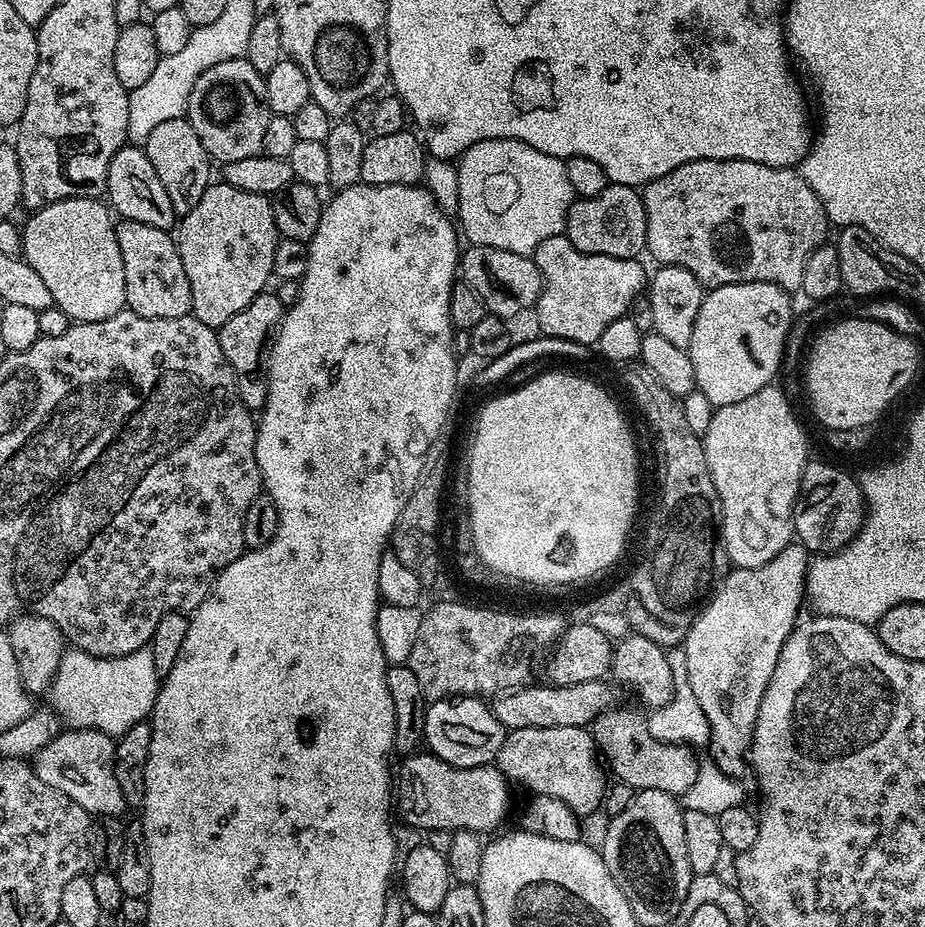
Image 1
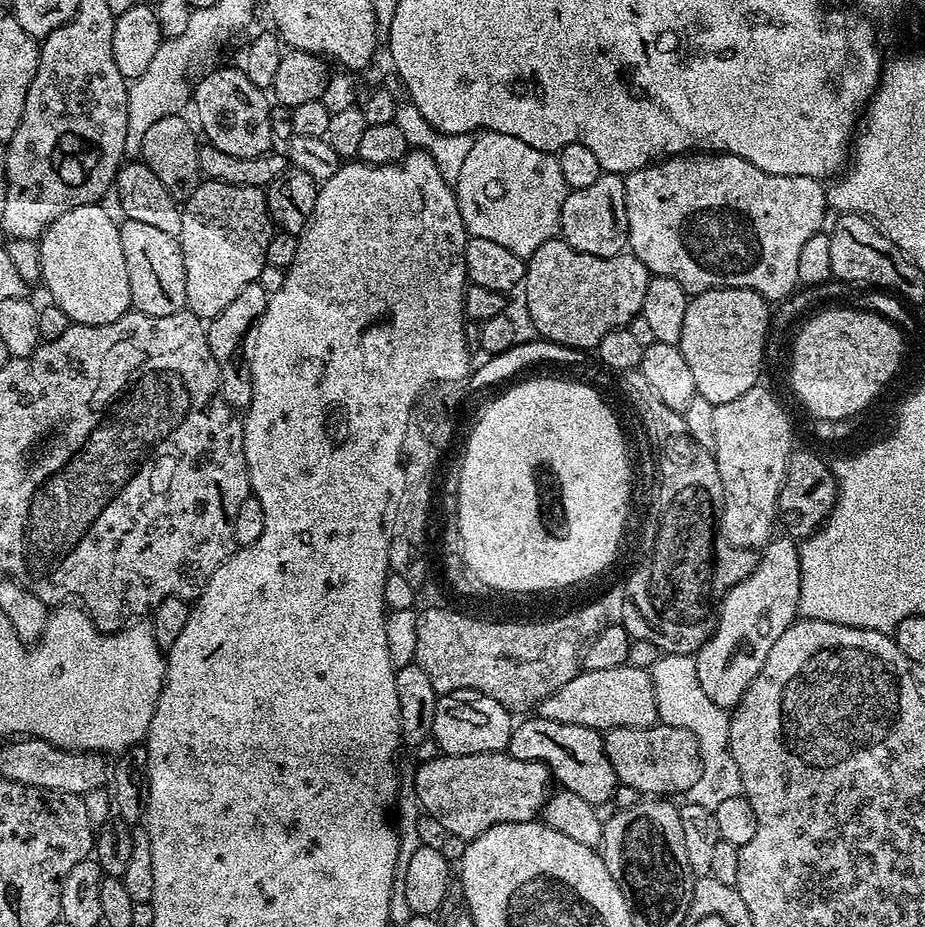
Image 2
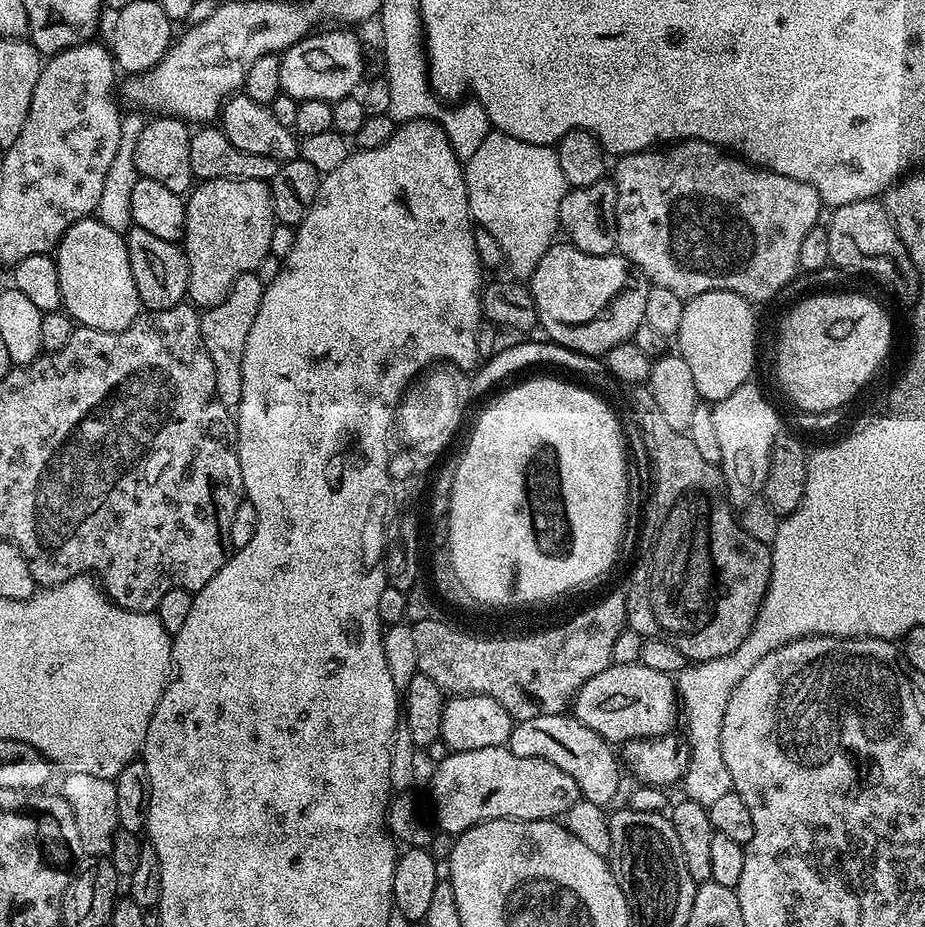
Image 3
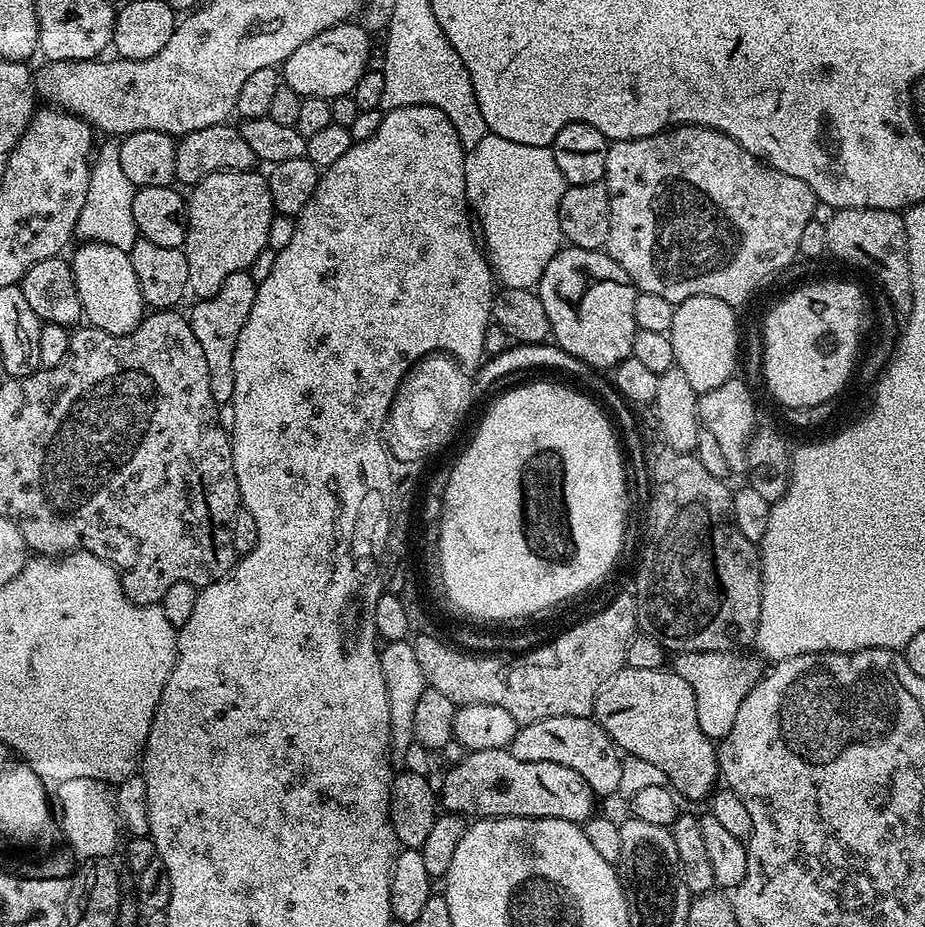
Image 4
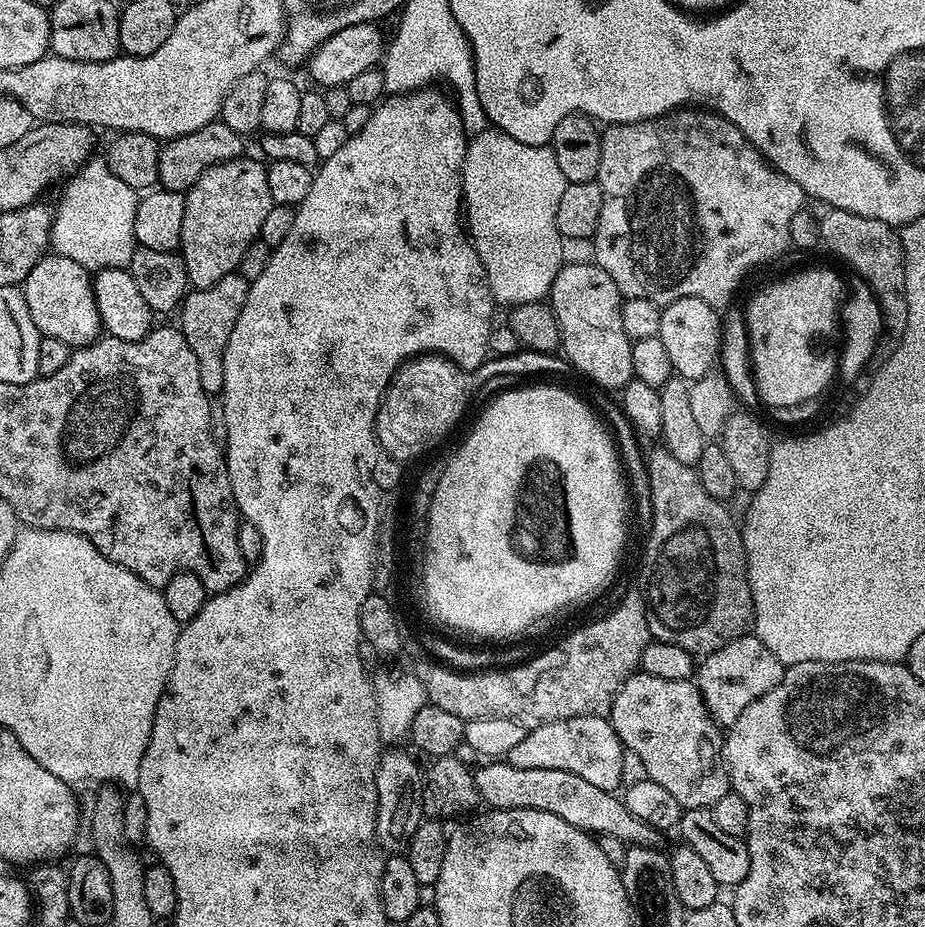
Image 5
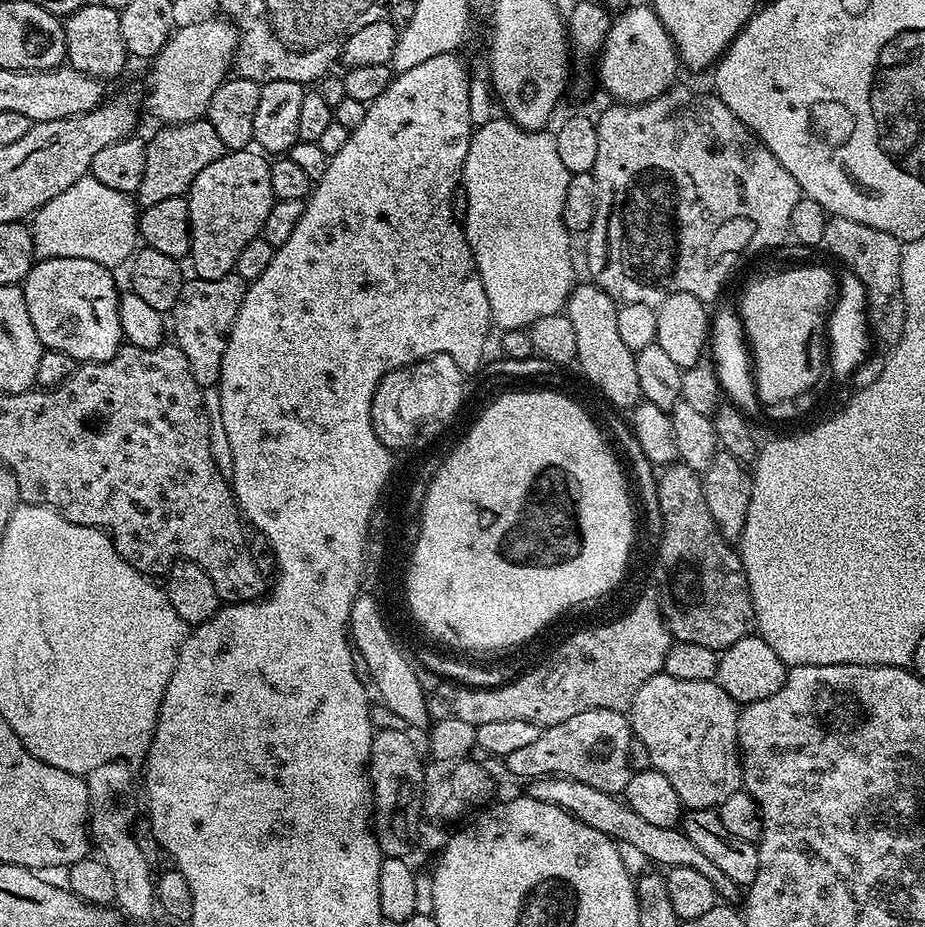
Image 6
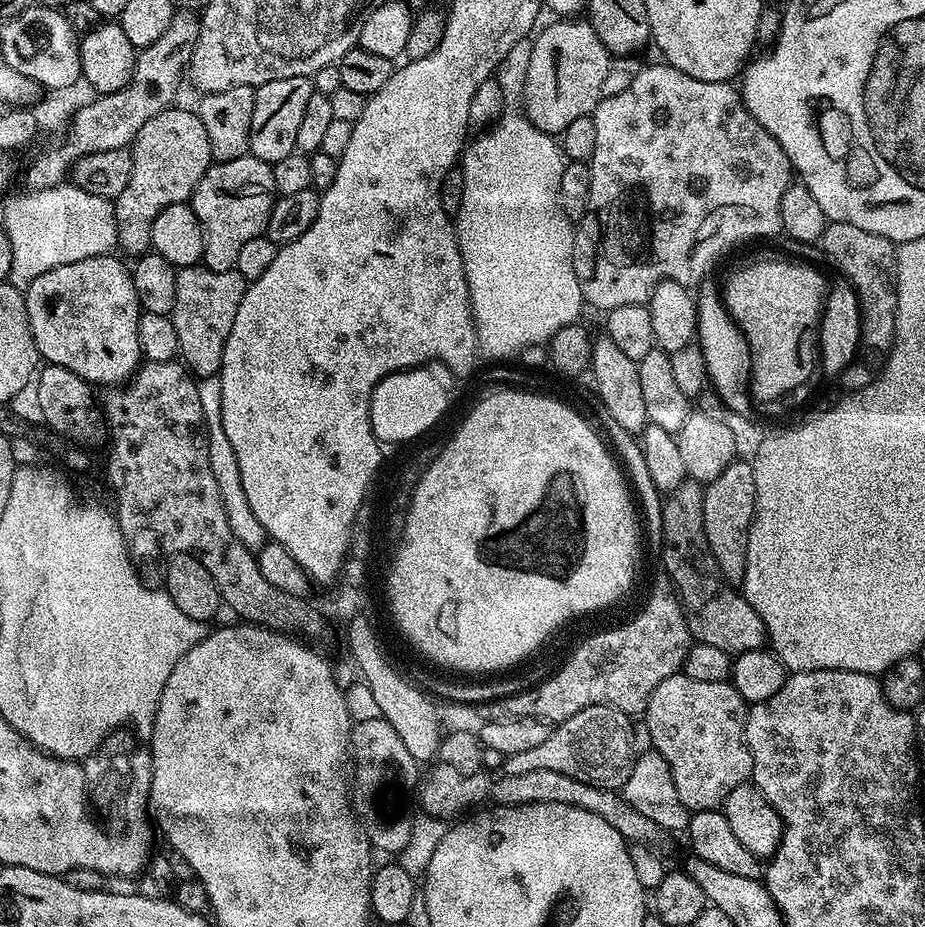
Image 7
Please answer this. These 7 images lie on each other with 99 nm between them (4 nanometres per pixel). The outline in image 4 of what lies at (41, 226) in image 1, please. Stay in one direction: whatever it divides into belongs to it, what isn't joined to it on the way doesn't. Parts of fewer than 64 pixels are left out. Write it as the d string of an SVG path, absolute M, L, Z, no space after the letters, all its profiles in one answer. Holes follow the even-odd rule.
M88 242L84 246L70 256L83 315L91 327L106 334L129 336L146 315L146 305L138 286L138 274L134 274L132 257L127 251L110 244Z

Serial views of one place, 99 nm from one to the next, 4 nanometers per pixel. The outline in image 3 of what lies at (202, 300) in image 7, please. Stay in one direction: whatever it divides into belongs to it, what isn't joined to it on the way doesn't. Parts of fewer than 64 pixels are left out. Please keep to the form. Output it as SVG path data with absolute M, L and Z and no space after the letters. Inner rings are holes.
M247 272L230 286L226 298L218 302L218 306L207 309L200 317L200 337L206 346L206 354L210 354L210 362L214 362L214 386L216 397L222 406L235 410L242 398L242 354L246 350L246 338L250 335L250 326L254 326L254 318L258 318L258 306L262 306L262 294L265 284L258 282L255 272Z

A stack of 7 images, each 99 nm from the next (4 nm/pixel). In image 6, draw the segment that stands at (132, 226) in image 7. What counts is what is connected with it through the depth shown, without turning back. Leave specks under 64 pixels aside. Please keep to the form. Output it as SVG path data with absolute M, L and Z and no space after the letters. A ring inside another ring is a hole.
M207 118L188 120L185 124L164 124L146 144L146 168L142 170L142 180L138 191L139 203L147 206L162 202L162 198L184 196L189 186L220 156L226 149L222 138L210 126Z

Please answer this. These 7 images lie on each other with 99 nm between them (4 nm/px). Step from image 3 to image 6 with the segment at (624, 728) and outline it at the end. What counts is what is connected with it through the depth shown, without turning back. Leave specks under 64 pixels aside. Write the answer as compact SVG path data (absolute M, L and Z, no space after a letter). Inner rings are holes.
M657 674L638 686L630 705L632 735L647 747L651 767L670 781L670 786L674 786L674 794L678 794L685 809L719 809L720 804L741 787L742 756L738 751L740 713L736 700L730 698L730 694L726 694L726 690L722 690L715 680L682 682L682 678Z

